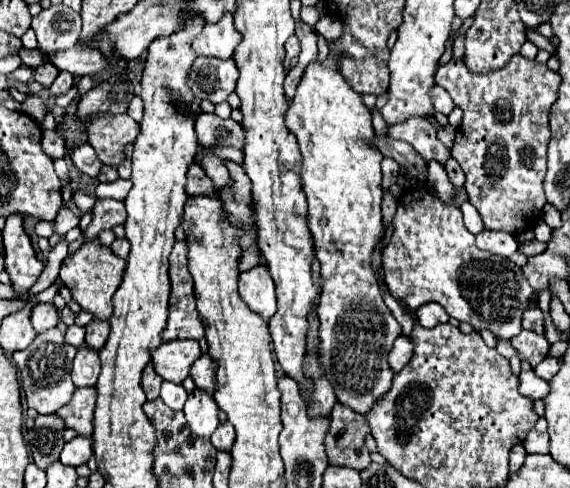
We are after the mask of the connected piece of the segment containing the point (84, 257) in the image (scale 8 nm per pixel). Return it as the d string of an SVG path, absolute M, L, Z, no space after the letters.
M98 239L86 241L78 251L68 255L60 267L60 279L70 289L72 299L84 311L90 311L96 319L108 319L112 315L112 295L122 283L122 275L126 269L126 261L116 257L110 247L104 247Z

